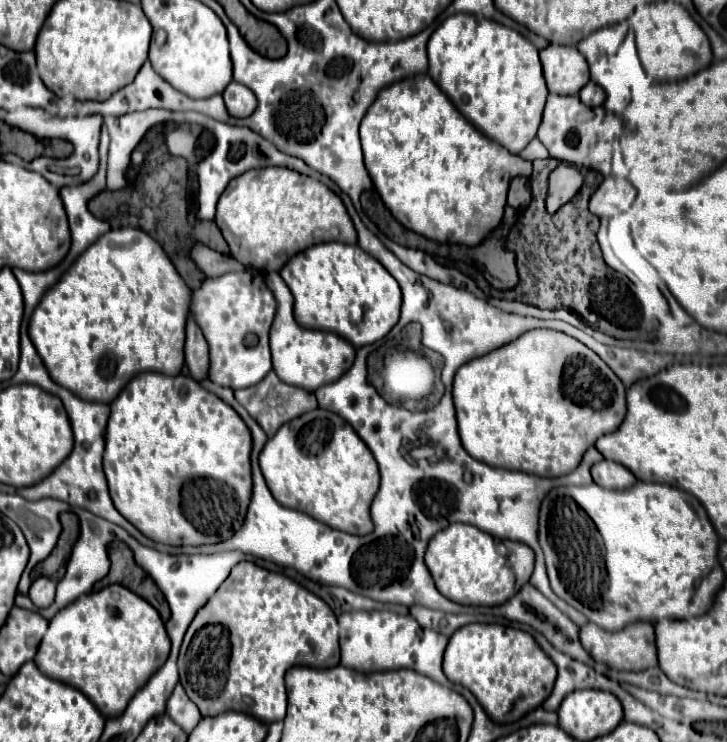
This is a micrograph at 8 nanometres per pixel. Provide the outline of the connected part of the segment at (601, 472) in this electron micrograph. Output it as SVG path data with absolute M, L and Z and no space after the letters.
M601 460L593 464L591 476L595 484L601 484L603 488L617 488L617 490L629 488L637 482L637 478L625 466L611 460Z

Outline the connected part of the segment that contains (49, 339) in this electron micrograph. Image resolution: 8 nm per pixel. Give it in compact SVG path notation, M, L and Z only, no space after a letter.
M117 228L117 230L109 230L107 234L103 234L95 244L91 244L91 248L87 248L77 260L75 264L71 264L71 268L61 276L61 280L55 284L55 288L49 288L43 294L43 300L37 304L31 320L29 320L29 336L31 342L35 344L43 364L47 366L51 378L61 384L63 388L75 392L79 398L83 400L91 400L91 402L113 402L115 396L121 392L121 388L131 380L131 376L139 374L139 372L161 372L167 376L177 376L181 372L181 366L185 362L183 358L183 342L185 342L185 320L187 320L187 312L189 312L189 288L183 282L183 278L177 274L175 266L171 264L171 260L165 256L163 248L143 230L137 228Z

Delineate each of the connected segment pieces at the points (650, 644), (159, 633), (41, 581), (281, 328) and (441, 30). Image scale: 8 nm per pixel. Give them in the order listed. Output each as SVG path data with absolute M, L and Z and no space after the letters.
M587 622L585 626L579 628L579 638L583 648L603 664L609 664L611 668L617 670L645 670L651 666L657 666L657 650L655 650L655 634L653 634L653 624L649 622L631 622L625 628L617 632L603 630L595 626L593 622Z
M109 584L99 592L79 596L51 618L35 664L49 678L81 690L105 718L113 718L165 664L169 648L171 640L157 610L125 586Z
M37 578L37 580L31 584L29 598L31 598L33 604L39 606L39 608L49 606L49 604L53 602L53 598L55 598L55 582L49 580L49 578Z
M269 272L267 274L267 284L273 290L277 298L277 314L271 326L271 356L273 356L273 370L277 376L291 384L291 386L301 386L309 392L315 392L319 386L333 382L339 378L355 360L355 346L347 342L345 338L327 332L327 330L311 330L303 328L295 322L293 318L293 296L285 282L281 280L279 272Z
M455 14L449 16L431 34L427 54L429 54L429 76L451 98L457 110L485 136L503 144L513 154L519 154L535 138L547 98L547 86L541 72L539 50L523 34L495 20L487 20L485 16Z

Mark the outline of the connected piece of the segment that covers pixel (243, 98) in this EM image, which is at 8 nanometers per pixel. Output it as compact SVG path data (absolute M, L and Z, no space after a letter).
M231 82L231 84L225 88L223 100L225 100L225 106L227 106L227 110L229 110L229 114L231 114L233 118L245 118L245 116L249 116L249 114L255 110L255 106L257 106L255 94L253 94L247 86L243 86L243 84L239 84L239 82Z

